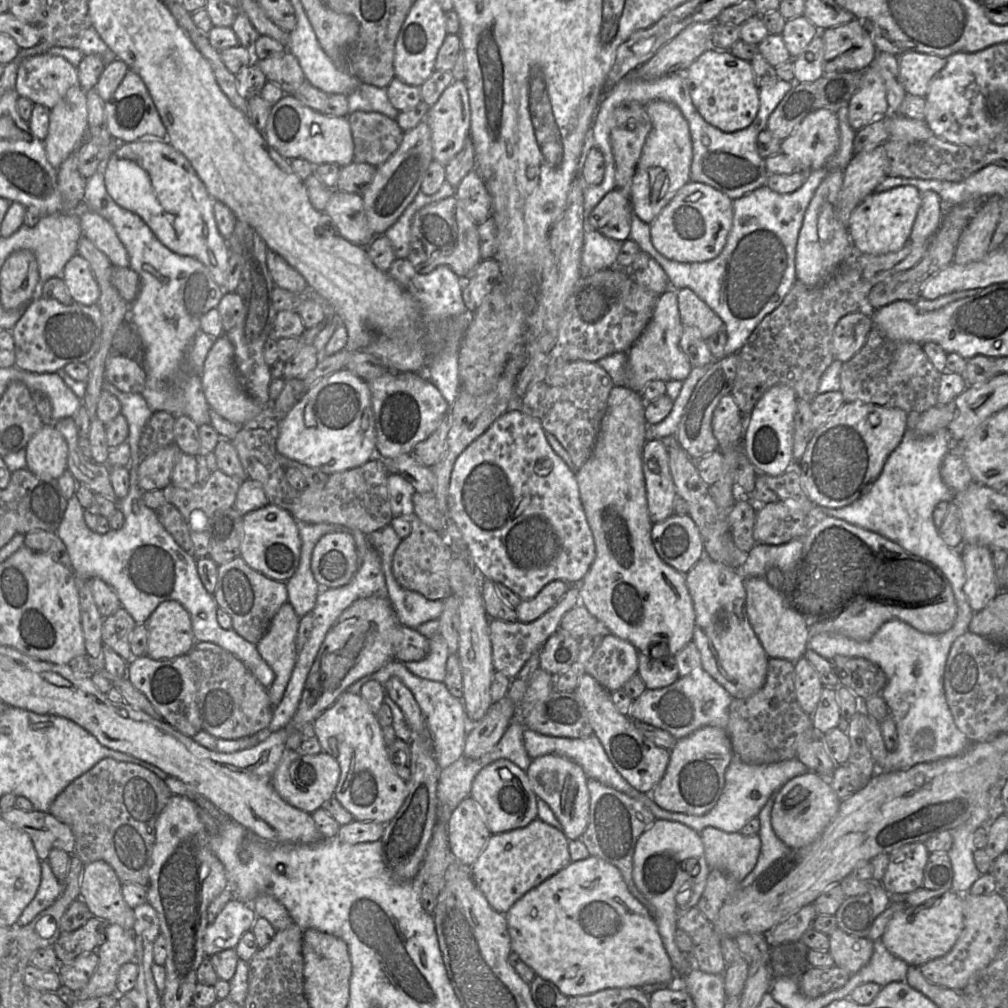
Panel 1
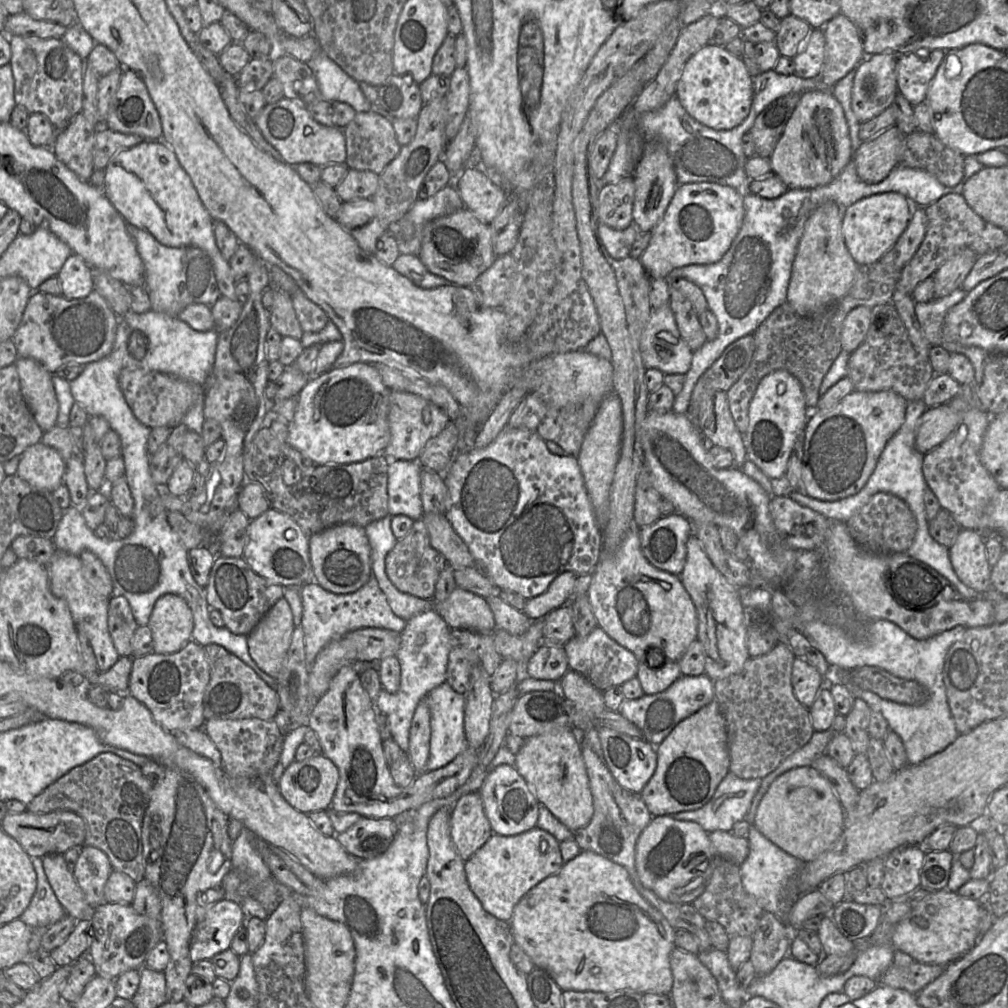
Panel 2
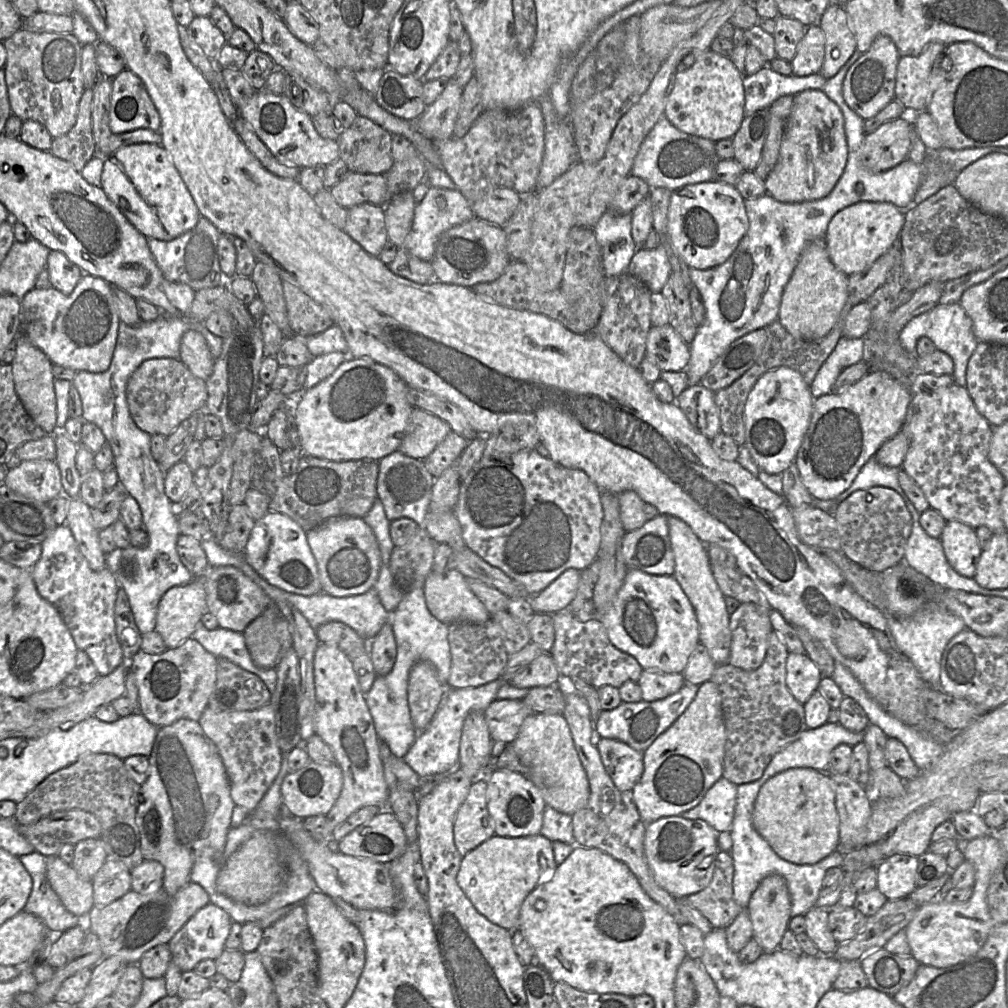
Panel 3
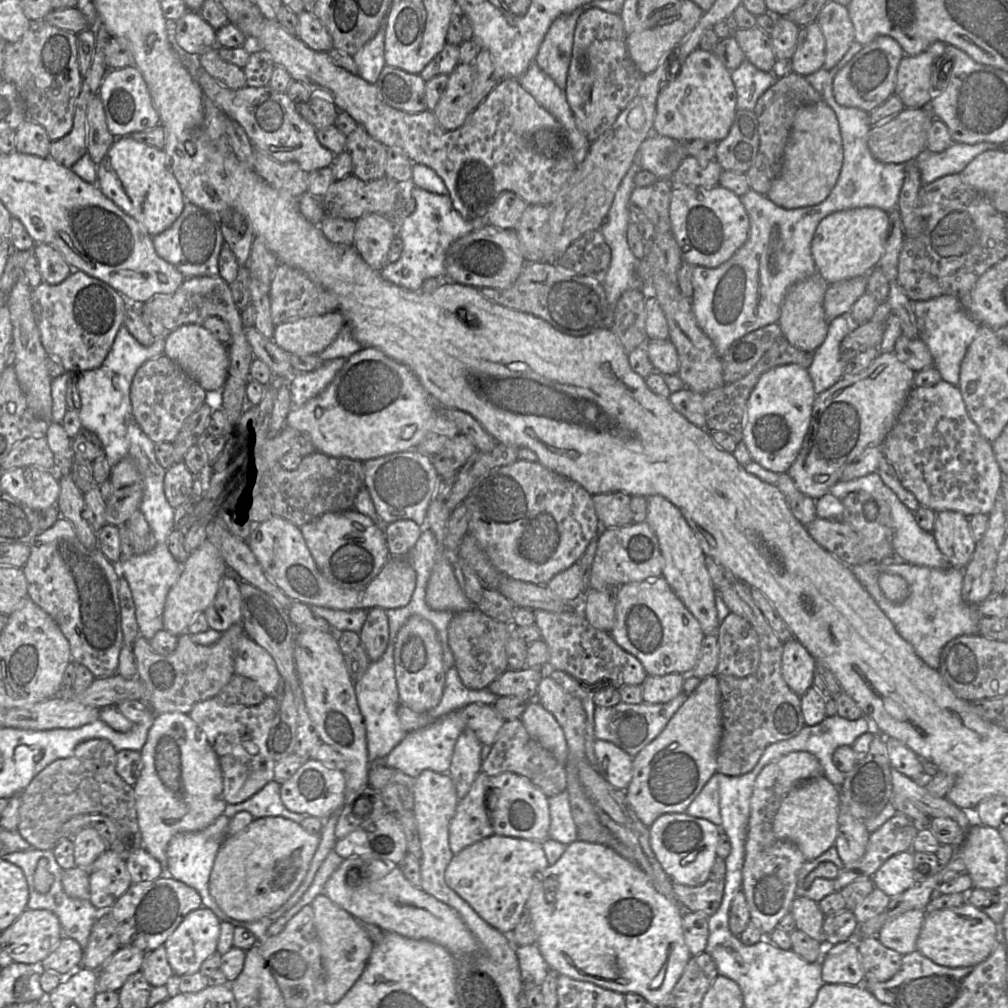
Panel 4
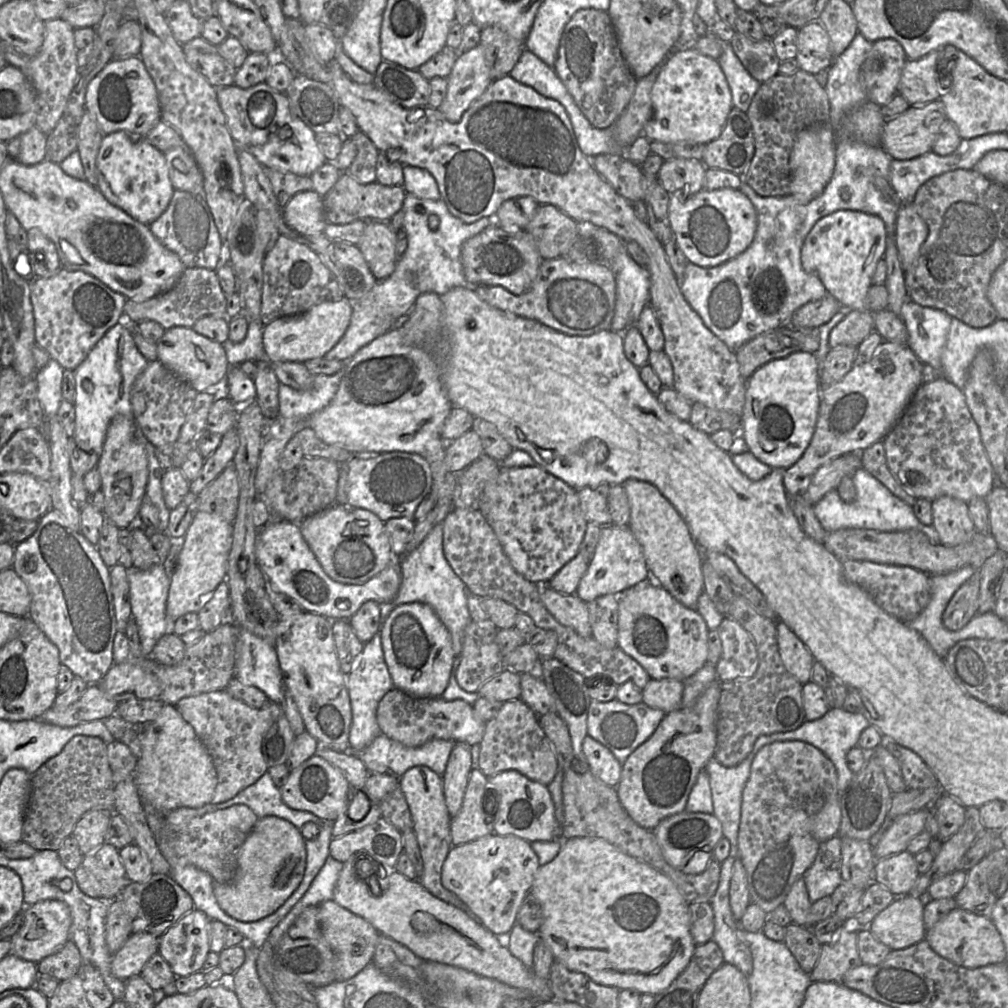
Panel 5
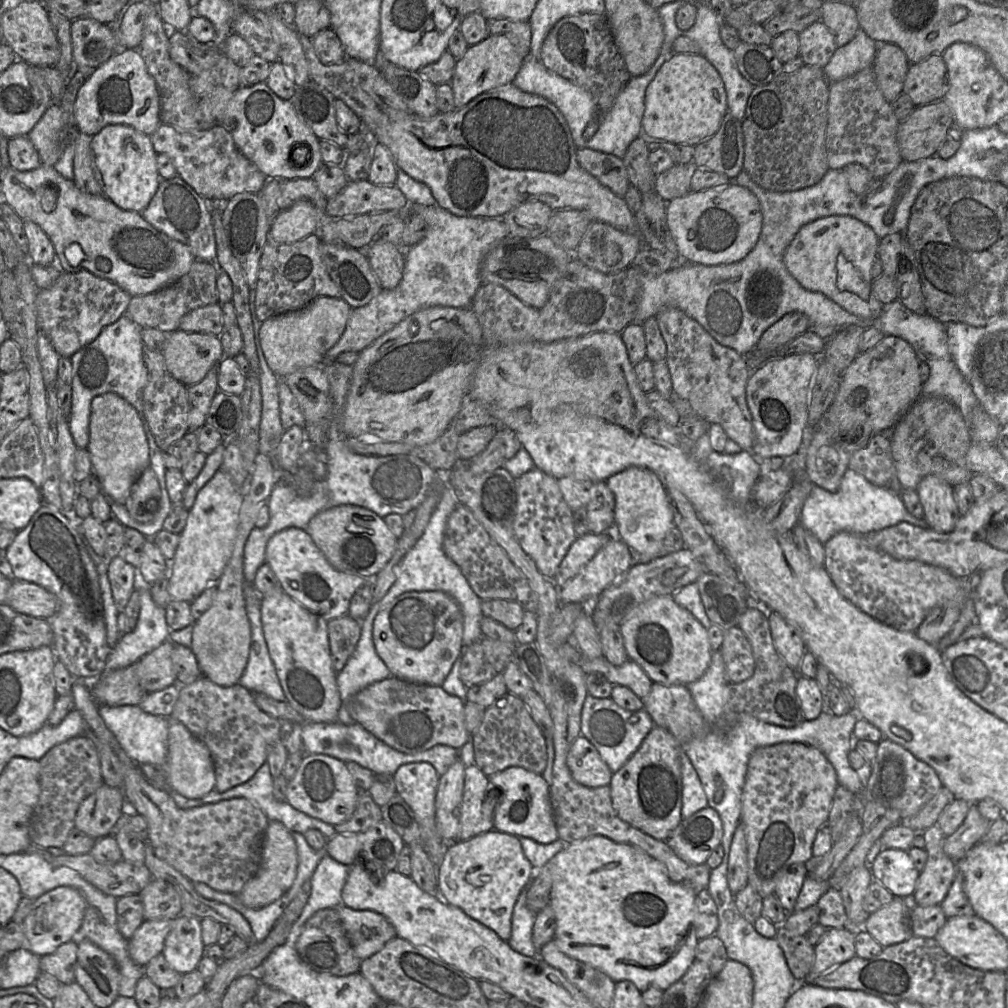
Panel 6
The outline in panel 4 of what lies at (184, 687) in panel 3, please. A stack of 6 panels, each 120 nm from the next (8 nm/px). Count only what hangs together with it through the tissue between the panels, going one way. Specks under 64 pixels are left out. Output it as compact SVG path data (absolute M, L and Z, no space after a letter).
M235 623L214 644L200 645L194 643L190 634L185 632L178 636L177 647L169 655L154 652L149 641L140 634L133 643L132 651L138 678L147 691L148 704L153 713L188 714L197 702L217 696L235 674L236 642L243 633L241 623Z

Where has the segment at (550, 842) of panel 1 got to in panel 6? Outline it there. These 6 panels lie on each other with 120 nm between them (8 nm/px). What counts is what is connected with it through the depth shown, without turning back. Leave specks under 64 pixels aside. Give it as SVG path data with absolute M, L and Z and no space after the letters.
M493 829L449 845L437 868L438 894L446 903L460 908L507 942L511 937L514 905L534 873L519 838Z

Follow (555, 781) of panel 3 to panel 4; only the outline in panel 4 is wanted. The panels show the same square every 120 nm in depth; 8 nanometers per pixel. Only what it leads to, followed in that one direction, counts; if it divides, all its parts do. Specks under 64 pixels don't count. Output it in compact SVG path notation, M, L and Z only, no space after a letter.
M531 700L520 719L528 734L565 765L568 758L567 741L555 717L537 700Z

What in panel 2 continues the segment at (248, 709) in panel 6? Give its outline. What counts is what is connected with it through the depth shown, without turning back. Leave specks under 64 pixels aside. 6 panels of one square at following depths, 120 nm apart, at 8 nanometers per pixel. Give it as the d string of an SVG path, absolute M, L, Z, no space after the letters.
M206 719L204 732L221 755L221 768L230 778L253 777L273 772L280 760L283 738L275 719Z

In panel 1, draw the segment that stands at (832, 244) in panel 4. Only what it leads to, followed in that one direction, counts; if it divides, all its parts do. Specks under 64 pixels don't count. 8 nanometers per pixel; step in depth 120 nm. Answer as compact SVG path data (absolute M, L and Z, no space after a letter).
M898 186L890 190L872 193L852 211L848 232L852 244L860 251L873 255L895 252L909 242L922 193L914 186Z

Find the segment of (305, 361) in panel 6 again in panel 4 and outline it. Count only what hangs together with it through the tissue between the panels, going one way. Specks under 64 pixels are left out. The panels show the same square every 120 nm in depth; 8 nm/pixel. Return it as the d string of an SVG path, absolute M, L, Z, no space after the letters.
M337 310L275 326L272 340L284 351L296 355L318 355L336 338L346 324Z

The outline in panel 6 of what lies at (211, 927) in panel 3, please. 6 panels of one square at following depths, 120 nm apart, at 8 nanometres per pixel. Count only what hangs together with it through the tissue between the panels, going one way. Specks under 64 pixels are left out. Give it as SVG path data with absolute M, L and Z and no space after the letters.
M181 914L172 920L172 928L165 938L161 955L181 975L195 970L204 956L200 921Z

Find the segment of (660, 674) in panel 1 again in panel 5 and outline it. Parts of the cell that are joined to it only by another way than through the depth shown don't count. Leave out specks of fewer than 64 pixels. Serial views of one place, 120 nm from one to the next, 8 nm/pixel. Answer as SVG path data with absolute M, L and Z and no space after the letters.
M650 679L642 689L642 703L666 714L680 709L683 696L683 681L676 679Z

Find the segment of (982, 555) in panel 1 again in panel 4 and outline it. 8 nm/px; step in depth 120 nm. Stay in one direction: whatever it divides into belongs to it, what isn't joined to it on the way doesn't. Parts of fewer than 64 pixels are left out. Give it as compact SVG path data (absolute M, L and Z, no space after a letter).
M938 512L932 535L949 565L964 570L976 546L968 518L959 512Z

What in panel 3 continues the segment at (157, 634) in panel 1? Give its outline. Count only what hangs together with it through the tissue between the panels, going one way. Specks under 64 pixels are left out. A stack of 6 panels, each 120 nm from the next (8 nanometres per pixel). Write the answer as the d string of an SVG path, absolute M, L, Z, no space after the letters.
M205 575L194 576L189 583L173 586L161 597L157 607L155 630L162 636L167 649L176 648L192 636L196 624L205 612L208 612Z

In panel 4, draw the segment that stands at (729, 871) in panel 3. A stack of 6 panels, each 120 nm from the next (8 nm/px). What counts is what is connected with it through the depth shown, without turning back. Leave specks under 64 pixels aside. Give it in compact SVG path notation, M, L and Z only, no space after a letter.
M717 857L707 881L700 886L672 883L673 891L684 911L702 911L709 917L719 908L725 885L725 859Z

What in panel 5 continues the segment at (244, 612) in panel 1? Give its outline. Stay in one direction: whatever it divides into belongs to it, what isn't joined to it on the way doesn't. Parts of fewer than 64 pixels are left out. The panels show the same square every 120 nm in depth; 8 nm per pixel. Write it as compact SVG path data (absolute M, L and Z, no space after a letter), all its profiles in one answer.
M224 580L217 586L209 601L197 613L199 628L205 633L216 629L225 623L225 616L227 616L230 608L230 589L228 583Z

